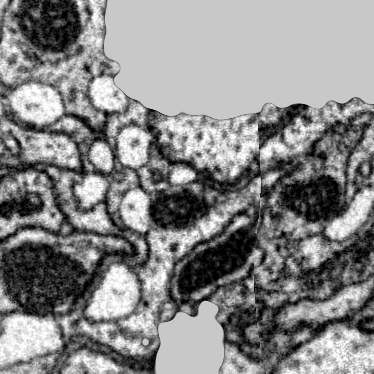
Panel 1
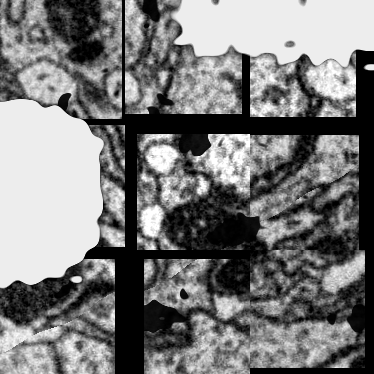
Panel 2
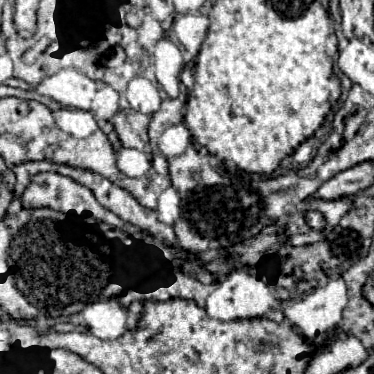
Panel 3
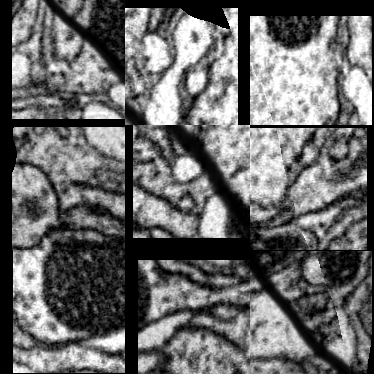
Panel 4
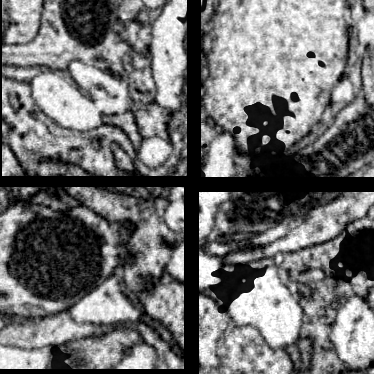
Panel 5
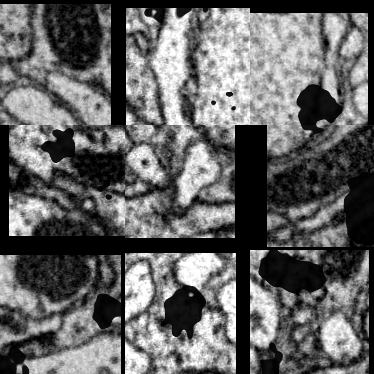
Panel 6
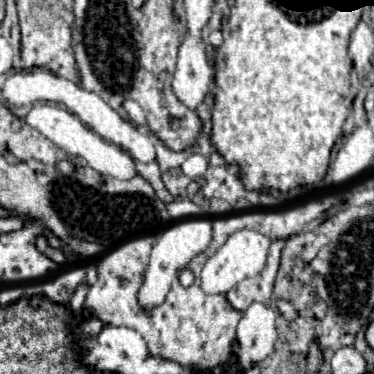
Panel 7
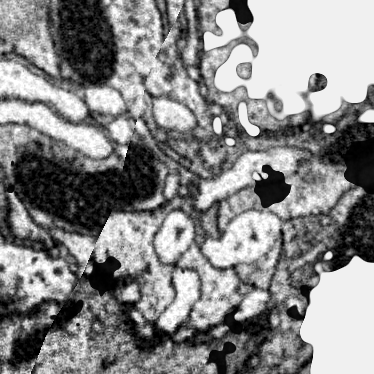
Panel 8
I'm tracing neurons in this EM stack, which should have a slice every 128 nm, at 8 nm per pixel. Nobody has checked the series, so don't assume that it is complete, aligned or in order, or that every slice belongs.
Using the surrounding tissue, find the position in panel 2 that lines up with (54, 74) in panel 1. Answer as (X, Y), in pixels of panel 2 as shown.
(72, 60)

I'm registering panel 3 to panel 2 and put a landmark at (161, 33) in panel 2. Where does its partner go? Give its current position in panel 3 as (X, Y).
(179, 38)

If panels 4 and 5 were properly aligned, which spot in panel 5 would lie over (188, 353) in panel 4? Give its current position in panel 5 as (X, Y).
(154, 309)

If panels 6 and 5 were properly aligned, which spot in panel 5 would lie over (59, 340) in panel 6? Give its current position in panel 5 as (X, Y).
(61, 330)

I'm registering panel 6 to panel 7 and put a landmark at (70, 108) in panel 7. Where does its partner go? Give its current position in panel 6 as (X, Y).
(37, 88)

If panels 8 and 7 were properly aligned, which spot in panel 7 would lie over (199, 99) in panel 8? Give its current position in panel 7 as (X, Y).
(211, 147)

